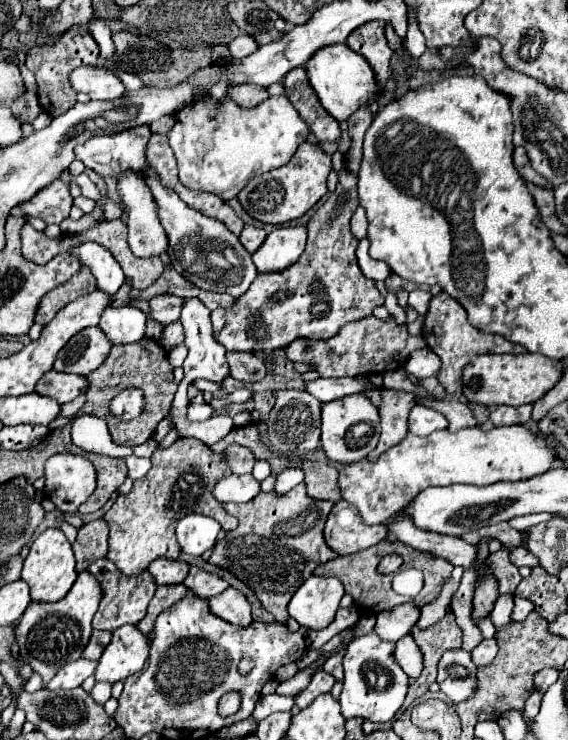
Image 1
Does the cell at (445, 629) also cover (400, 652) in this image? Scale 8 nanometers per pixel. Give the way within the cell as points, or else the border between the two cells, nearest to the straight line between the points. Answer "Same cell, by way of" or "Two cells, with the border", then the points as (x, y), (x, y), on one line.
Two cells, with the border (411, 633), (415, 643), (423, 652), (424, 657), (423, 672), (417, 679), (411, 681)

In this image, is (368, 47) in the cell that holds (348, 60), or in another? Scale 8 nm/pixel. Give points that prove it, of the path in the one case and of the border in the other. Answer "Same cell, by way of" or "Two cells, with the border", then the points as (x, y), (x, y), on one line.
Two cells, with the border (345, 43), (353, 51), (360, 53), (367, 59), (368, 64), (371, 65), (376, 73), (377, 83), (380, 85), (380, 88), (383, 88)

